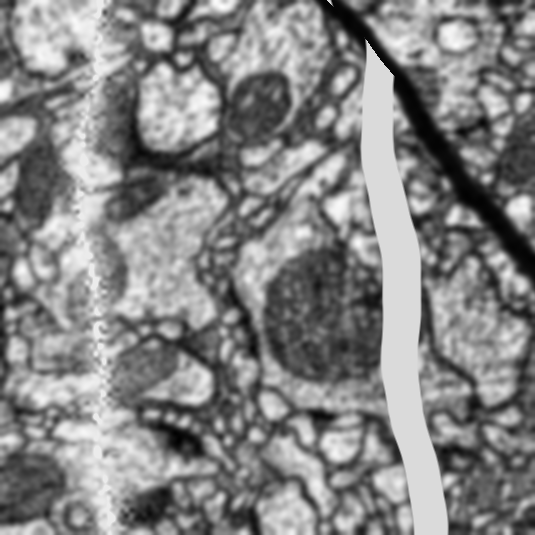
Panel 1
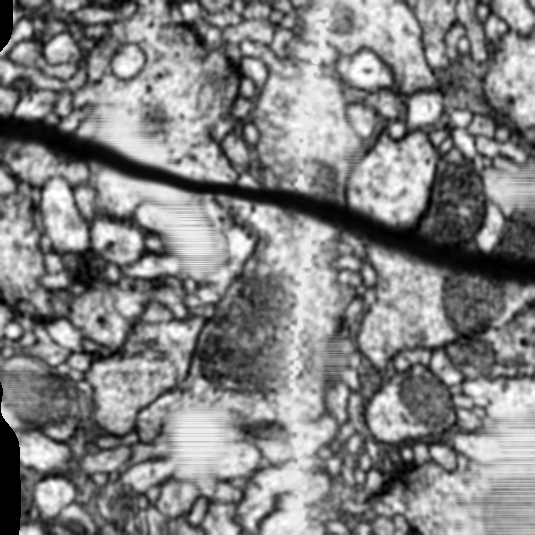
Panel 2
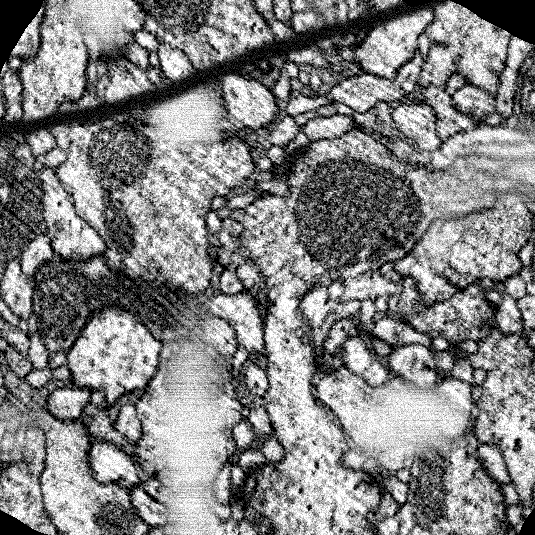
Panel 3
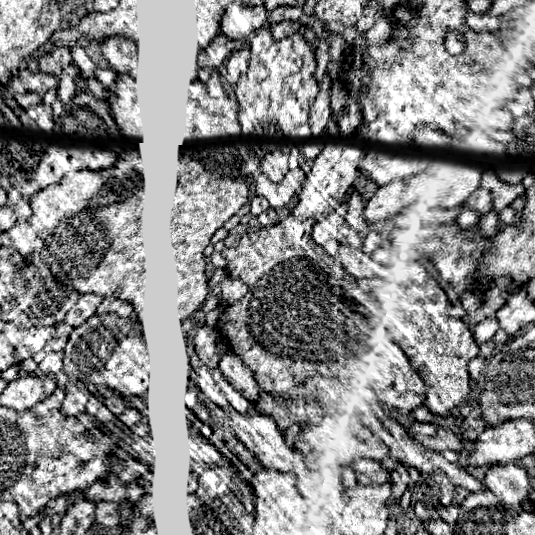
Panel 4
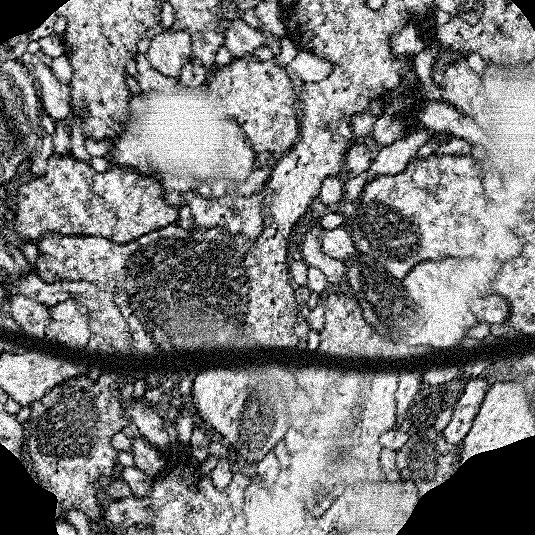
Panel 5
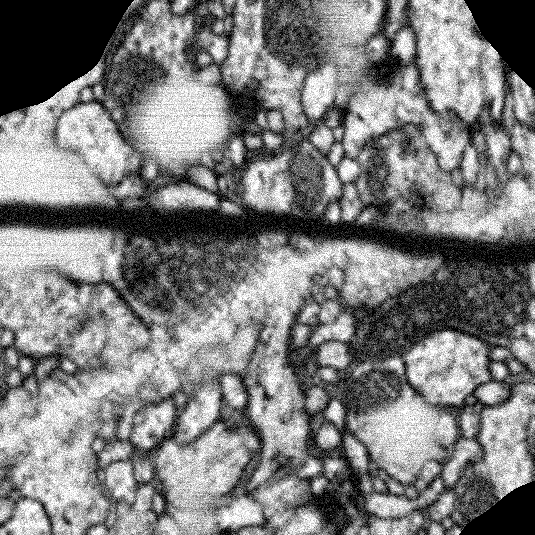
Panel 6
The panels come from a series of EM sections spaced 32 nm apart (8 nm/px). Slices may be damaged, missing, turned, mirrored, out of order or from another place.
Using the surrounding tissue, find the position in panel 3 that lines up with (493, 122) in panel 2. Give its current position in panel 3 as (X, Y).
(6, 360)

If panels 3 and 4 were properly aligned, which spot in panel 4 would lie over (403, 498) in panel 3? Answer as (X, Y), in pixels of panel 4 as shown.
(509, 115)

